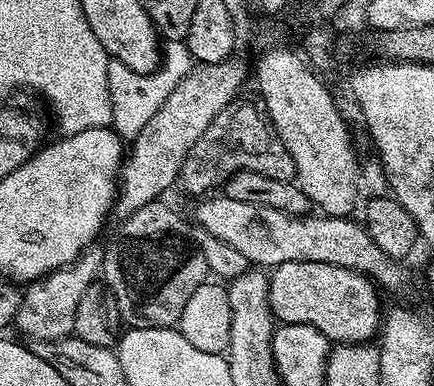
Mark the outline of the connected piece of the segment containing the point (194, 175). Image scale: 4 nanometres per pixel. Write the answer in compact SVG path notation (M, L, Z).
M236 99L209 123L209 127L197 139L189 155L179 168L179 181L191 193L215 191L237 171L257 171L269 175L269 179L291 181L295 175L295 164L277 131L271 125L271 118L258 104Z

